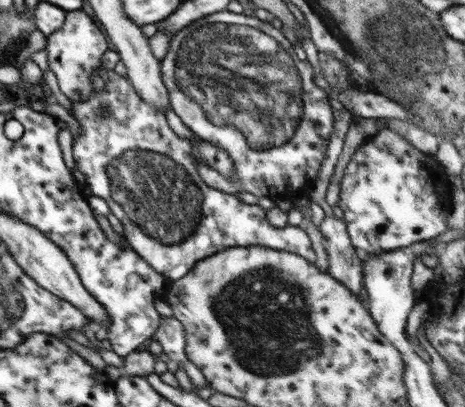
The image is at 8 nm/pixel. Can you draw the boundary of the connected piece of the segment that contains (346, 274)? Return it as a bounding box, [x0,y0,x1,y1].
[318,211,364,297]

